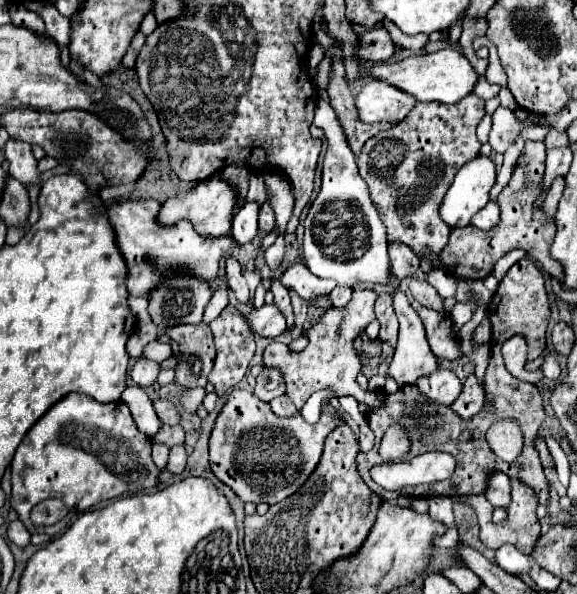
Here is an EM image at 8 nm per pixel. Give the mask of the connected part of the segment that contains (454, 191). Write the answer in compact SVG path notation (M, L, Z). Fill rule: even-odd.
M479 155L469 161L469 165L463 165L439 205L441 219L451 229L471 225L471 217L489 201L489 189L493 187L495 177L495 165L485 155Z

